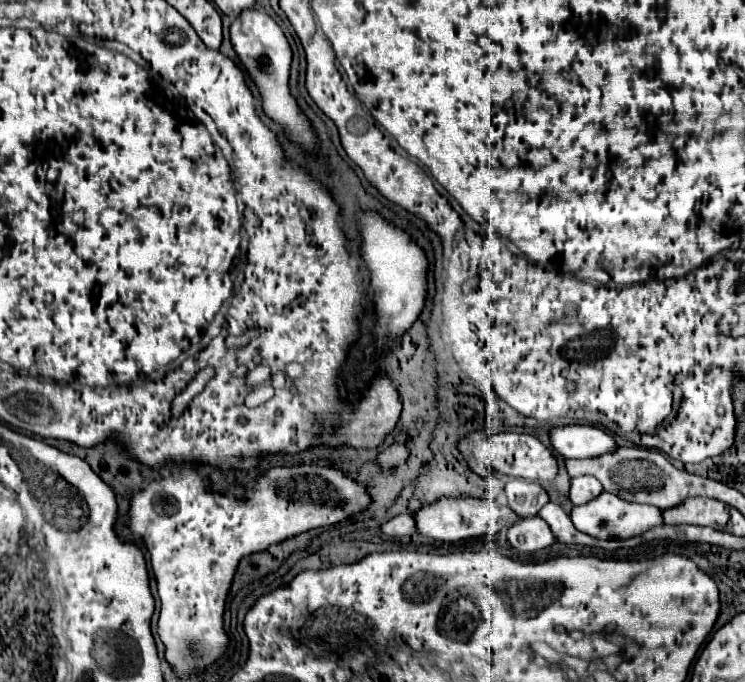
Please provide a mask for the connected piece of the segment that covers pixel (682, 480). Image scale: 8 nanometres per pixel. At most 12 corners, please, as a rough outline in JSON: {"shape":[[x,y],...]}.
{"shape":[[618,447],[566,459],[570,477],[594,475],[604,491],[660,509],[726,483],[676,469],[654,451]]}

